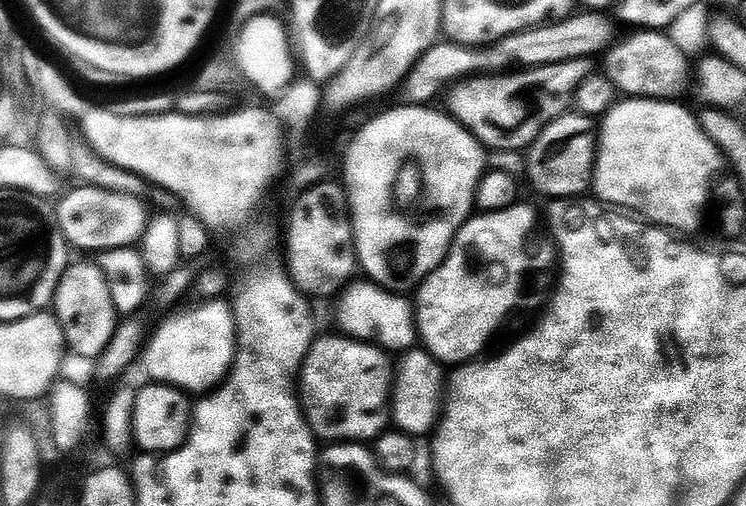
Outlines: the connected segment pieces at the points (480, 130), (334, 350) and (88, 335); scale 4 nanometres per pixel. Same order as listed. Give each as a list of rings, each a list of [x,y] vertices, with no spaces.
[[[591,59],[567,60],[557,64],[543,64],[537,68],[473,75],[451,89],[451,115],[485,149],[512,152],[527,150],[547,124],[565,115],[573,107],[578,86],[593,75],[592,63]]]
[[[343,334],[335,335],[321,335],[313,340],[312,349],[300,365],[300,407],[317,441],[375,441],[377,436],[384,435],[390,424],[393,357],[383,348],[377,348],[364,340],[353,340]]]
[[[69,263],[60,280],[54,301],[54,315],[64,331],[64,343],[80,356],[95,361],[104,355],[116,333],[118,313],[112,297],[112,285],[99,263]]]

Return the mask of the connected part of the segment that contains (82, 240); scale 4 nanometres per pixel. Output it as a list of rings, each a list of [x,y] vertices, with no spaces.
[[[78,186],[74,192],[59,197],[60,205],[54,215],[55,227],[64,235],[64,241],[80,252],[99,254],[131,248],[139,245],[148,229],[150,213],[141,197],[127,196],[126,193],[114,193],[106,189]]]

